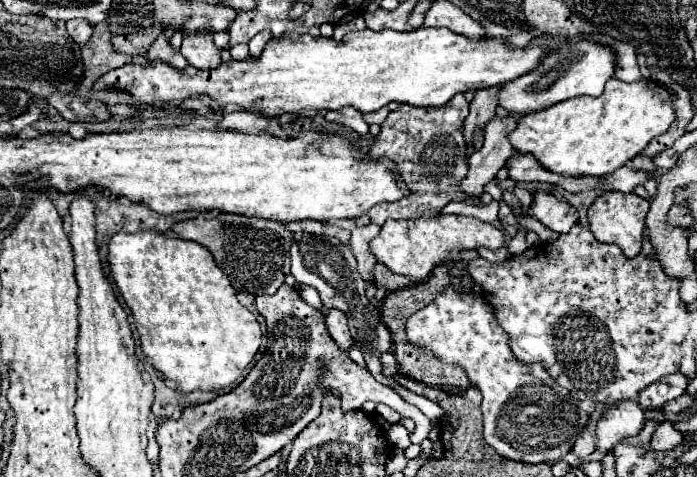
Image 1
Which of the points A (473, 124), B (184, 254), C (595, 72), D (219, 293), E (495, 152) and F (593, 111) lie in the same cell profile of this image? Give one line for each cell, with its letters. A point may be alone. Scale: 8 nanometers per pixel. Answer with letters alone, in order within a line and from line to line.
A
B D
C
E
F

